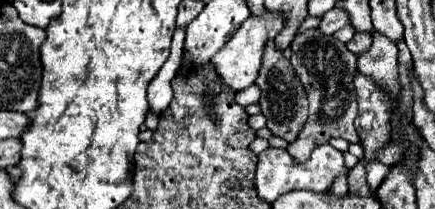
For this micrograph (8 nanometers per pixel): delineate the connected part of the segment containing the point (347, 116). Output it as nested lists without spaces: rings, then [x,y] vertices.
[[[308,30],[306,34],[298,34],[292,44],[292,66],[306,88],[310,102],[310,116],[304,124],[298,138],[288,144],[288,152],[300,162],[310,156],[310,152],[328,142],[330,138],[344,138],[348,142],[360,142],[360,134],[354,126],[358,116],[358,96],[354,90],[354,74],[356,74],[356,54],[346,50],[342,42],[334,36],[322,36],[318,30]]]

